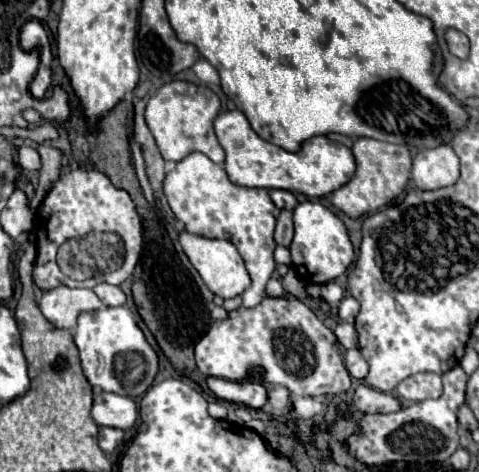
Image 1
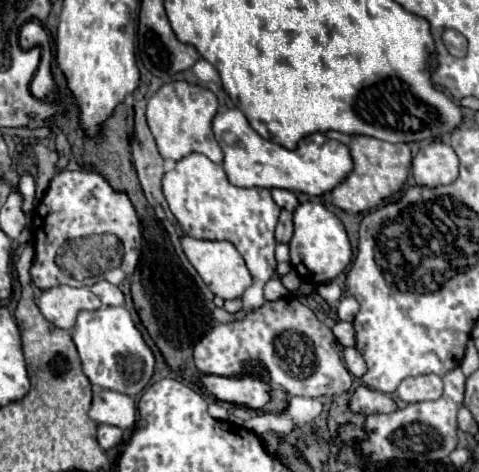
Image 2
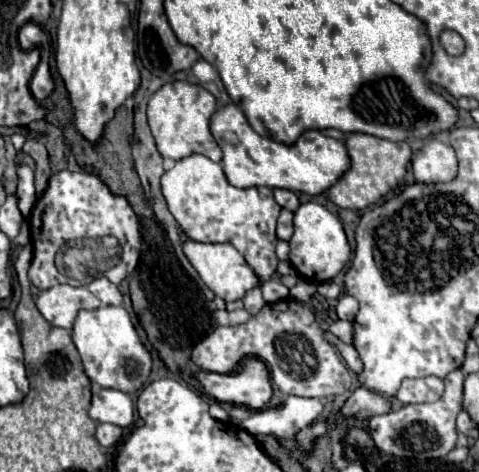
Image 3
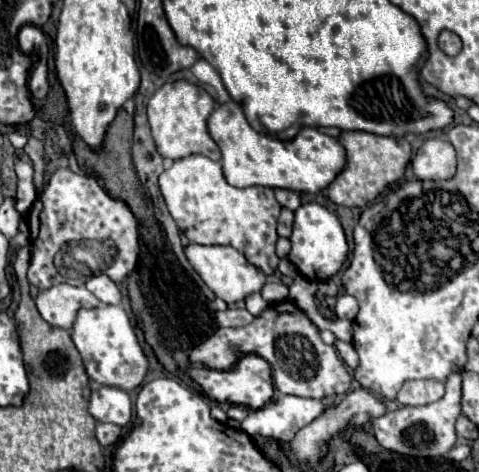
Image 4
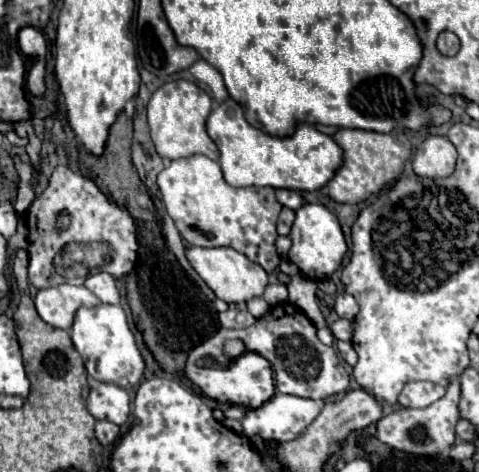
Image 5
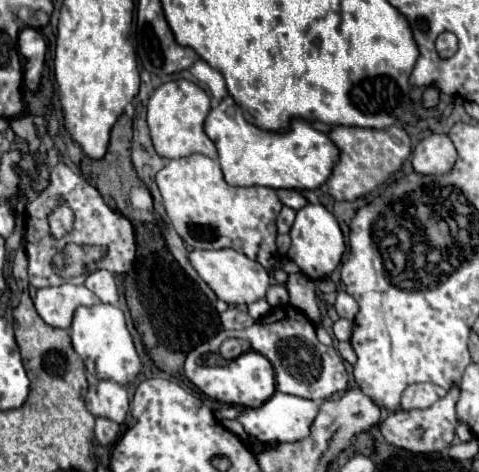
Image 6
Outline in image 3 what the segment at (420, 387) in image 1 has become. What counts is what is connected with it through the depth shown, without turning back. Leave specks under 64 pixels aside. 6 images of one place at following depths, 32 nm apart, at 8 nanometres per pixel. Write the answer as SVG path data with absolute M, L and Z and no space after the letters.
M436 376L426 378L408 378L402 382L396 398L402 404L420 404L420 402L434 402L442 396L444 382Z

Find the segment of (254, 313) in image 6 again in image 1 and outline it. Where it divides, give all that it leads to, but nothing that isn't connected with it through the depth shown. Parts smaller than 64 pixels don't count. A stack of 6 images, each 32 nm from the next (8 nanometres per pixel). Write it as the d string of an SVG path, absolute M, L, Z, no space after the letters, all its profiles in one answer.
M192 152L184 160L180 160L172 172L166 174L164 194L172 212L188 232L206 238L230 240L240 250L240 256L246 262L246 270L252 278L252 286L242 294L244 306L252 308L260 304L260 300L264 298L262 294L266 282L276 268L276 262L272 258L276 242L272 236L280 214L280 210L276 210L276 206L272 204L268 192L232 184L220 164L214 164L202 152Z

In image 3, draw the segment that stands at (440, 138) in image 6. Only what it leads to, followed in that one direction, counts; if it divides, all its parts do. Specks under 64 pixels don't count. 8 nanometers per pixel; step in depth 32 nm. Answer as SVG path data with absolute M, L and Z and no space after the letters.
M436 138L426 140L420 152L412 158L412 174L416 182L422 184L454 180L456 172L458 172L458 160L454 148Z

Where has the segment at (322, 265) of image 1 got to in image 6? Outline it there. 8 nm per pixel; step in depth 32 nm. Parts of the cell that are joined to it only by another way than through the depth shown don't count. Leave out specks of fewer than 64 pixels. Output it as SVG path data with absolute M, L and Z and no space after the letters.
M308 204L296 212L290 238L292 238L292 246L288 250L288 258L312 280L330 276L340 264L342 254L346 252L346 244L344 244L344 236L338 226L338 220L322 204Z

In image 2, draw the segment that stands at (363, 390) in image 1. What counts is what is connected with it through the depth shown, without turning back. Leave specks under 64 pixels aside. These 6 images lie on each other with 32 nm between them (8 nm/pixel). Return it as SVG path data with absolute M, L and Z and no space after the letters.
M358 386L354 396L350 398L350 408L354 412L360 412L364 416L368 414L380 414L380 412L394 412L398 404L390 394L382 394L378 390L372 390L368 386Z

